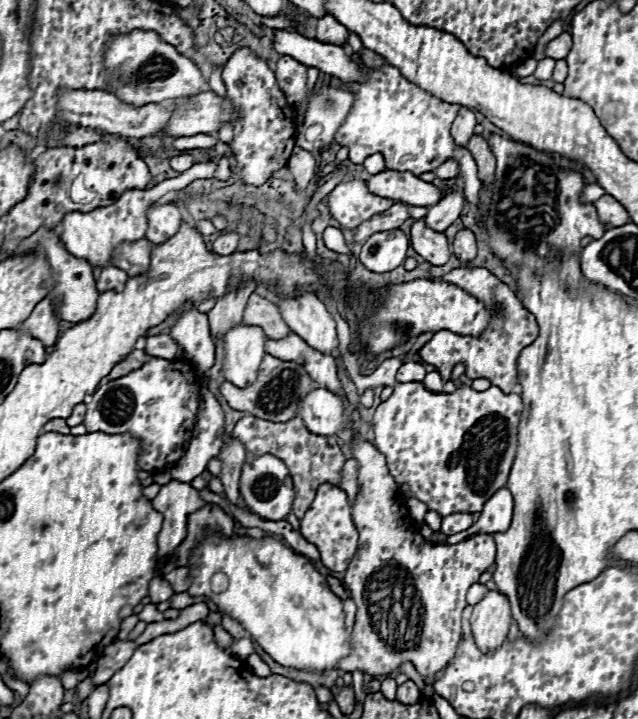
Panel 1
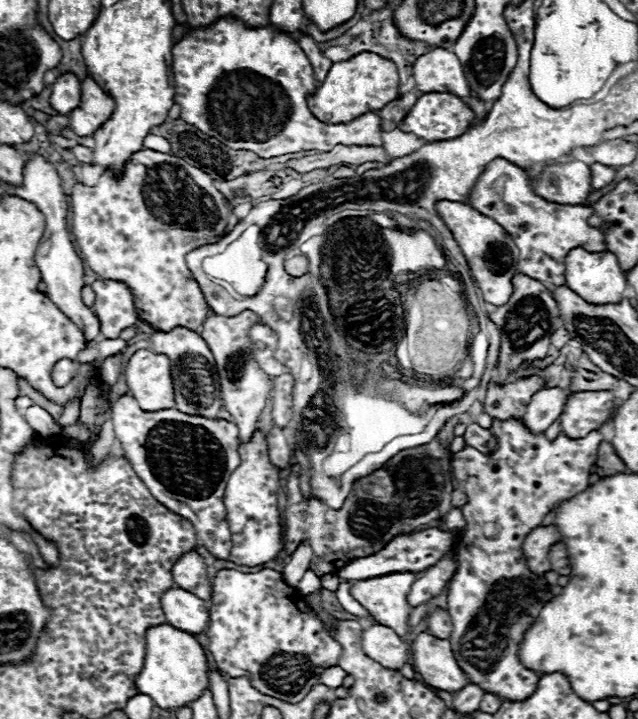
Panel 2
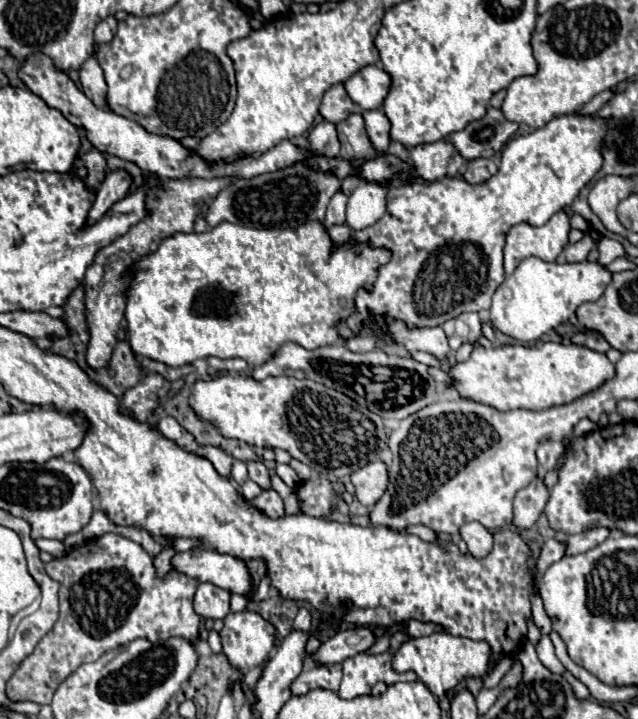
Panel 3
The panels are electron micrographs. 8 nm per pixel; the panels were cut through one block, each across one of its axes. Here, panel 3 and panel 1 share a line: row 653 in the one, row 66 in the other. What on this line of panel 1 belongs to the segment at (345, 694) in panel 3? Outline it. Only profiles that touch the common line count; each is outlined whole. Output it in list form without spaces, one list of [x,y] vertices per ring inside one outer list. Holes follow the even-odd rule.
[[[382,66],[380,70],[374,70],[374,68],[366,68],[368,70],[368,80],[358,84],[358,82],[340,82],[338,78],[334,76],[326,76],[328,84],[330,86],[342,86],[346,90],[352,90],[356,94],[356,104],[352,108],[352,112],[348,114],[346,122],[340,126],[338,134],[336,134],[336,142],[340,146],[346,146],[348,148],[348,160],[354,162],[354,164],[362,164],[368,156],[380,152],[384,156],[384,162],[386,162],[386,168],[388,170],[398,170],[398,172],[412,172],[416,176],[424,174],[424,172],[434,172],[436,166],[440,166],[442,162],[446,162],[448,158],[454,158],[462,172],[464,172],[464,194],[468,198],[470,204],[478,204],[478,194],[480,194],[480,188],[482,188],[482,182],[478,180],[478,170],[476,170],[476,162],[472,158],[472,154],[466,150],[466,148],[458,148],[450,136],[450,126],[452,126],[452,120],[456,118],[456,112],[462,108],[460,104],[450,104],[450,102],[444,102],[440,98],[436,98],[434,94],[422,90],[420,86],[416,86],[414,82],[406,80],[400,70],[396,66]]]

